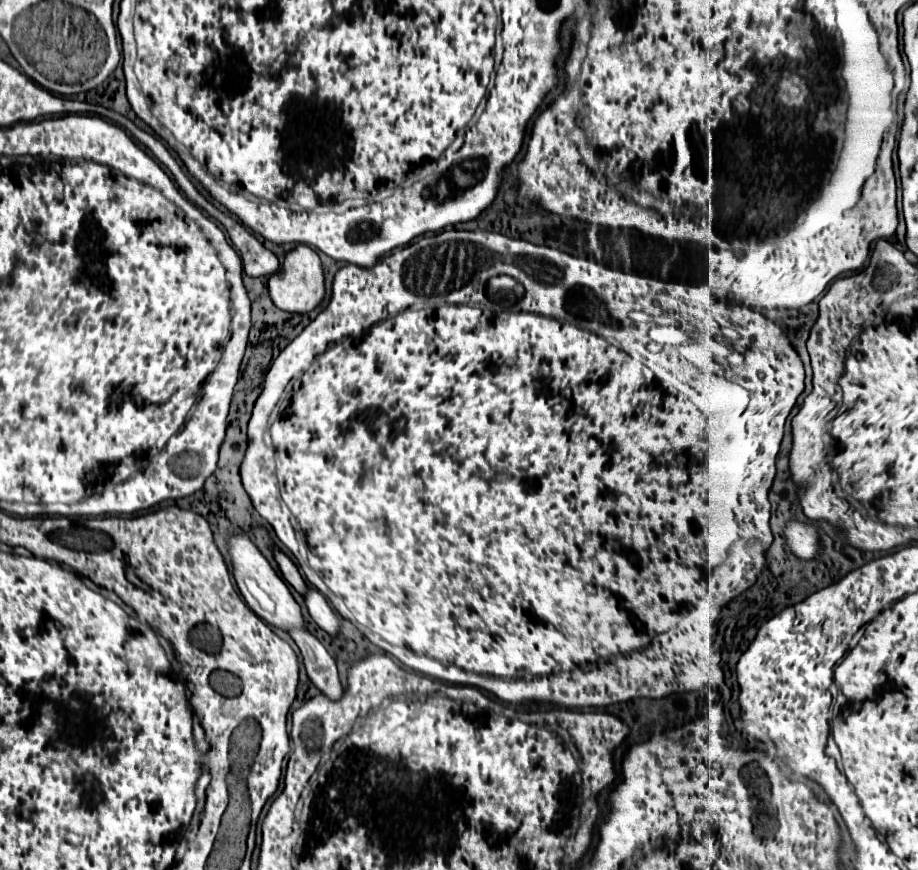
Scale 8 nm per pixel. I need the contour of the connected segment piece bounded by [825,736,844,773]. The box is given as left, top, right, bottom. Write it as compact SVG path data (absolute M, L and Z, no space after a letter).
M829 736L825 752L828 756L835 756L837 766L841 767L841 771L844 773L844 762L842 762L842 752L840 752L840 748L838 748L838 744L836 744L836 741L834 741L833 736Z

